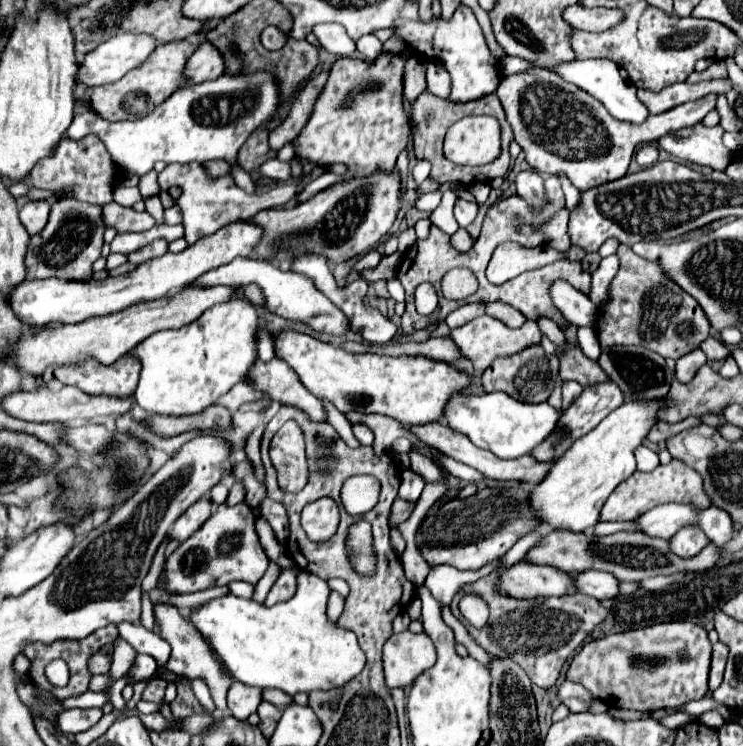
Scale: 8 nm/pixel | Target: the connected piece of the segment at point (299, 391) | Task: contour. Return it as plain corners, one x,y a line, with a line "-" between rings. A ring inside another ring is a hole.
272,359
268,363
256,361
250,369
248,377
254,387
262,393
268,393
270,401
282,401
286,405
294,405
310,415
312,421
326,421
322,411
322,401
314,397
304,385
300,385
300,377
292,373
292,367
280,359

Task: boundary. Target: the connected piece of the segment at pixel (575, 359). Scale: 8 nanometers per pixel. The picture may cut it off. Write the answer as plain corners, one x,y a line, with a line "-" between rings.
566,341
566,345
556,347
556,355
560,359
560,377
562,381
574,379
580,385
590,385
598,381
606,381
608,375
600,369
600,365
584,355
580,345

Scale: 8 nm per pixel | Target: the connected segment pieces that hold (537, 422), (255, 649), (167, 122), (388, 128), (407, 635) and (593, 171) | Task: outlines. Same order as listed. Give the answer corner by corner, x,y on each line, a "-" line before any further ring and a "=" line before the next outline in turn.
502,391
482,395
458,393
450,399
444,415
448,419
450,429
468,435
474,445
488,449
496,453
496,457
504,459
532,453
532,449
540,445
540,441
544,441
544,437
548,437
552,429
556,429
556,421
560,419
560,411
548,403
520,403
=
300,571
296,583
296,595
274,607
226,595
190,613
190,621
202,635
210,637
228,671
240,683
274,687
296,695
300,691
338,689
362,673
366,656
357,636
350,629
332,623
326,615
330,593
326,581
308,571
=
272,71
240,73
240,77
222,75
214,81
178,89
172,97
168,97
142,119
110,123
92,111
84,111
74,117
66,135
70,139
82,139
88,133
98,135
112,155
112,161
134,175
148,173
156,161
206,163
224,159
228,165
232,165
232,179
236,185
246,193
256,193
256,185
250,173
246,173
236,163
236,157
250,133
266,125
276,115
278,105
278,79
=
406,45
402,53
380,53
374,61
362,61
354,57
340,57
334,61
328,81
314,103
310,119
306,121
300,135
292,141
296,157
308,159
320,167
344,163
354,175
374,173
376,169
392,171
400,151
410,141
410,125
404,111
404,65
412,55
414,47
=
402,631
402,633
394,633
386,643
384,643
384,677
386,677
386,685
388,689
394,687
410,687
412,681
426,671
428,667
432,667
436,663
436,649
432,645
432,641
428,639
426,633
412,633
412,631
=
542,67
504,77
496,95
502,101
514,139
526,153
530,167
550,175
564,173
580,191
624,177
638,143
648,143
700,123
716,107
718,97
716,93
710,93
698,101
678,105
668,113
650,115
642,125
632,125
616,121
590,93
584,93
580,87
564,81
558,73

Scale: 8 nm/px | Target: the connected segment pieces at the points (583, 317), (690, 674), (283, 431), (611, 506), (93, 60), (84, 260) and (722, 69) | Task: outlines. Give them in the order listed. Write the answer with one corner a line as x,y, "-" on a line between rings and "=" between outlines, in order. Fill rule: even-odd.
554,281
550,287
550,297
568,323
576,327
596,329
596,317
598,317
596,305
592,305
588,295
568,285
568,281
=
670,621
586,643
566,675
610,707
652,713
702,699
708,693
710,661
712,643
706,629
690,621
=
286,421
272,437
270,459
278,471
280,487
286,493
298,493
306,485
304,435
296,421
=
672,459
668,465
658,465
652,473
634,471
626,481
622,481
610,493
600,519
602,521
628,521
628,517
636,517
636,513
640,513
640,509
652,509
654,505
664,503
666,493
704,493
702,479
696,471
688,469
678,459
=
146,33
116,35
86,55
78,69
78,81
88,87
114,83
130,69
140,67
156,45
158,41
=
58,199
52,205
48,225
42,233
32,235
26,253
26,279
86,279
92,275
92,263
102,251
104,225
100,221
100,207
90,203
80,203
72,199
=
720,61
720,63
712,63
706,71
702,73
692,73
686,81
706,81
706,79
720,79
726,75
726,65

